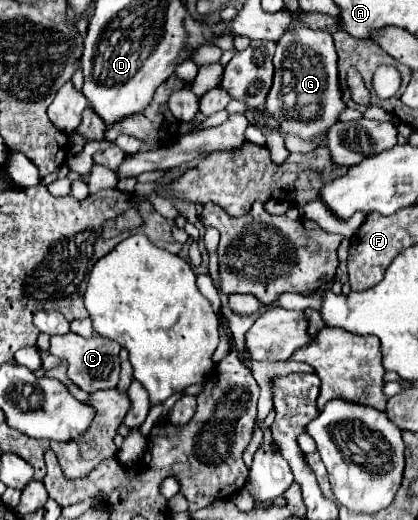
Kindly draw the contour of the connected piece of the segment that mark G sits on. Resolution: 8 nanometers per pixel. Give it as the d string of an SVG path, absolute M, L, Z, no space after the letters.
M294 16L290 28L276 42L274 84L266 100L266 110L276 118L276 122L280 122L282 134L312 138L338 122L338 116L346 106L338 86L336 60L338 56L332 34L324 30L312 30Z

